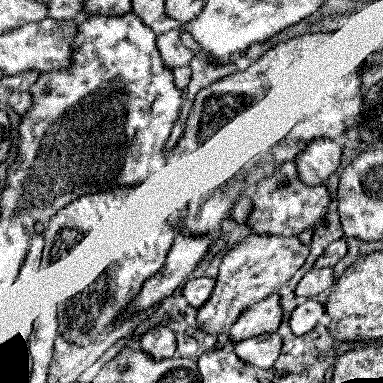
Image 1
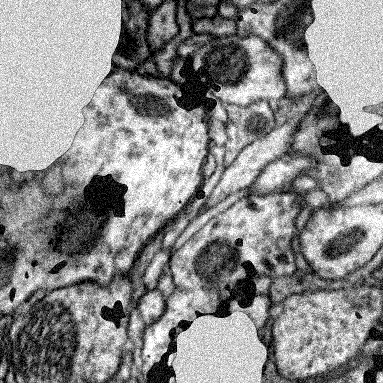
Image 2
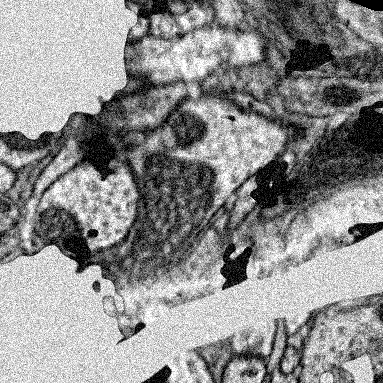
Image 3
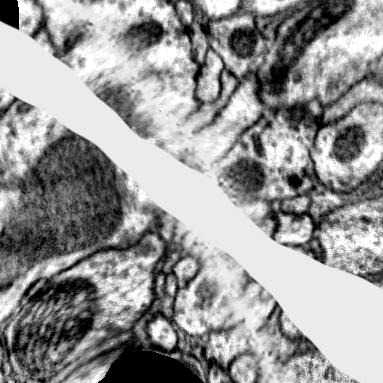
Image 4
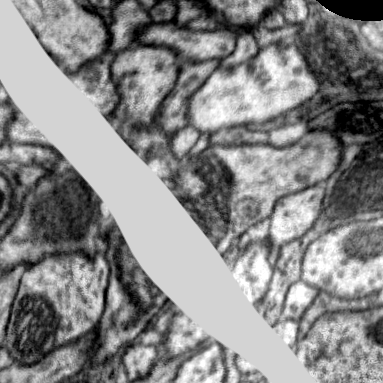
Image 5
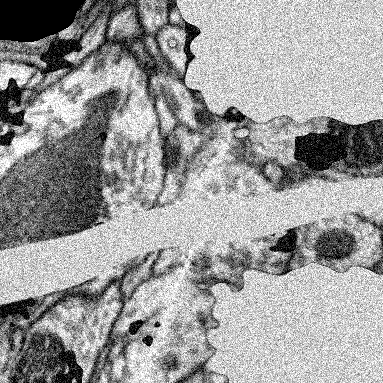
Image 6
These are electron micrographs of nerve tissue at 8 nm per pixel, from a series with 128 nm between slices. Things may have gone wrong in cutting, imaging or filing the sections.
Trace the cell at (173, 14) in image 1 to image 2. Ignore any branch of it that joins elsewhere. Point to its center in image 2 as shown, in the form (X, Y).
(237, 70)

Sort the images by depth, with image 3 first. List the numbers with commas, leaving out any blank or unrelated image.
3, 5, 1, 6, 4, 2

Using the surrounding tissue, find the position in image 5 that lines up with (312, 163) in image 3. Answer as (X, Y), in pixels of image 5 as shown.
(328, 198)

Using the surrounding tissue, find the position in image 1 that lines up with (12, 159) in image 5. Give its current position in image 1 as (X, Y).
(30, 87)

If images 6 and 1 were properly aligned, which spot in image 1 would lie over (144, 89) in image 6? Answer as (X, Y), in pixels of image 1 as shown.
(166, 59)

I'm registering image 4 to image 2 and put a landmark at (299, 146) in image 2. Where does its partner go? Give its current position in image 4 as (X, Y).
(298, 58)

